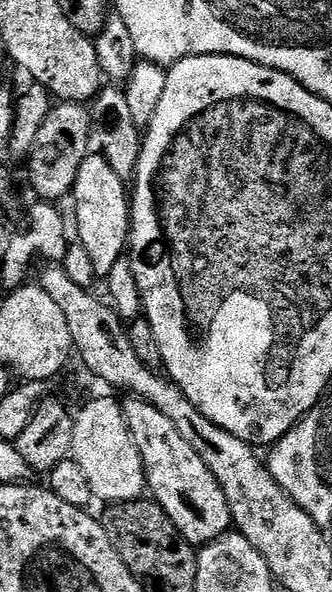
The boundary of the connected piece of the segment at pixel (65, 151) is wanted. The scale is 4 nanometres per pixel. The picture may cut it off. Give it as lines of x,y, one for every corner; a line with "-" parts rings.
59,101
52,104
49,115
45,115
45,123
41,123
41,131
37,131
37,139
31,148
29,164
31,164
31,185
35,188
36,198
44,202
56,202
72,192
77,183
79,161
88,156
87,144
93,141
93,113
82,101

